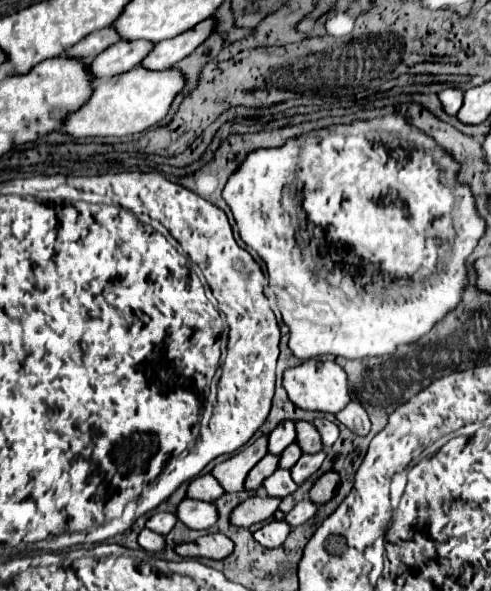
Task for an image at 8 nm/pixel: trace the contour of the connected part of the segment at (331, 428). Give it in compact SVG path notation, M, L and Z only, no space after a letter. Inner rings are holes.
M316 418L312 424L318 428L324 448L330 448L330 446L338 440L340 430L338 430L338 426L336 426L334 422L330 422L330 420L326 420L326 418Z

